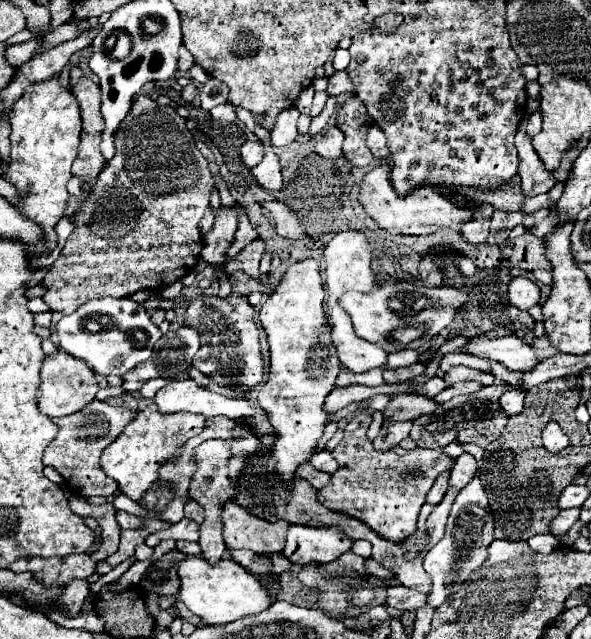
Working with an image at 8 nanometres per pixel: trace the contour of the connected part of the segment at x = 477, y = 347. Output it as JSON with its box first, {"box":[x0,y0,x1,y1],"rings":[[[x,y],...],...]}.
{"box":[463,334,539,372],"rings":[[[479,334],[467,340],[463,352],[485,360],[495,360],[499,364],[505,364],[505,368],[519,372],[529,372],[539,362],[535,348],[519,340],[517,336],[488,338],[485,334]]]}

